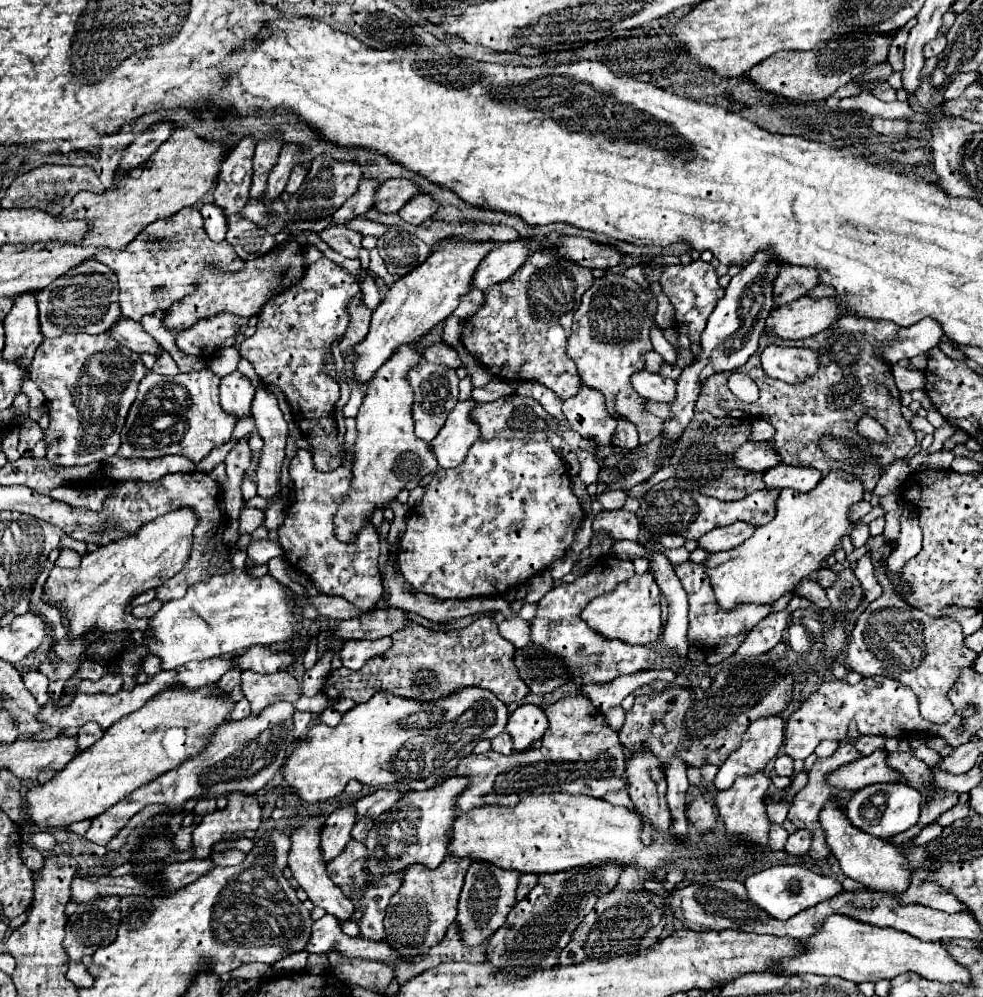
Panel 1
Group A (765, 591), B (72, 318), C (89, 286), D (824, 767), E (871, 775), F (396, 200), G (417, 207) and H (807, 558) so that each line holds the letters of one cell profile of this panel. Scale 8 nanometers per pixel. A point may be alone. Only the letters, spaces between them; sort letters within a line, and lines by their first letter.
A H
B C
D
E
F
G

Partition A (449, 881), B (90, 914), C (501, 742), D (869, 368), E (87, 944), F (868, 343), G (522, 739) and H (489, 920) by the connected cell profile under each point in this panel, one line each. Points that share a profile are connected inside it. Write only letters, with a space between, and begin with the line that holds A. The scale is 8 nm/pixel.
A
B E
C
D F
G
H

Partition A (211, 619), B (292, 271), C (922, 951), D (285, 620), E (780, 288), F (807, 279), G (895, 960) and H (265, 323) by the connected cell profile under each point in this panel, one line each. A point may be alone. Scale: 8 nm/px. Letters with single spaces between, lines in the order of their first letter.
A D
B
C G
E F
H

